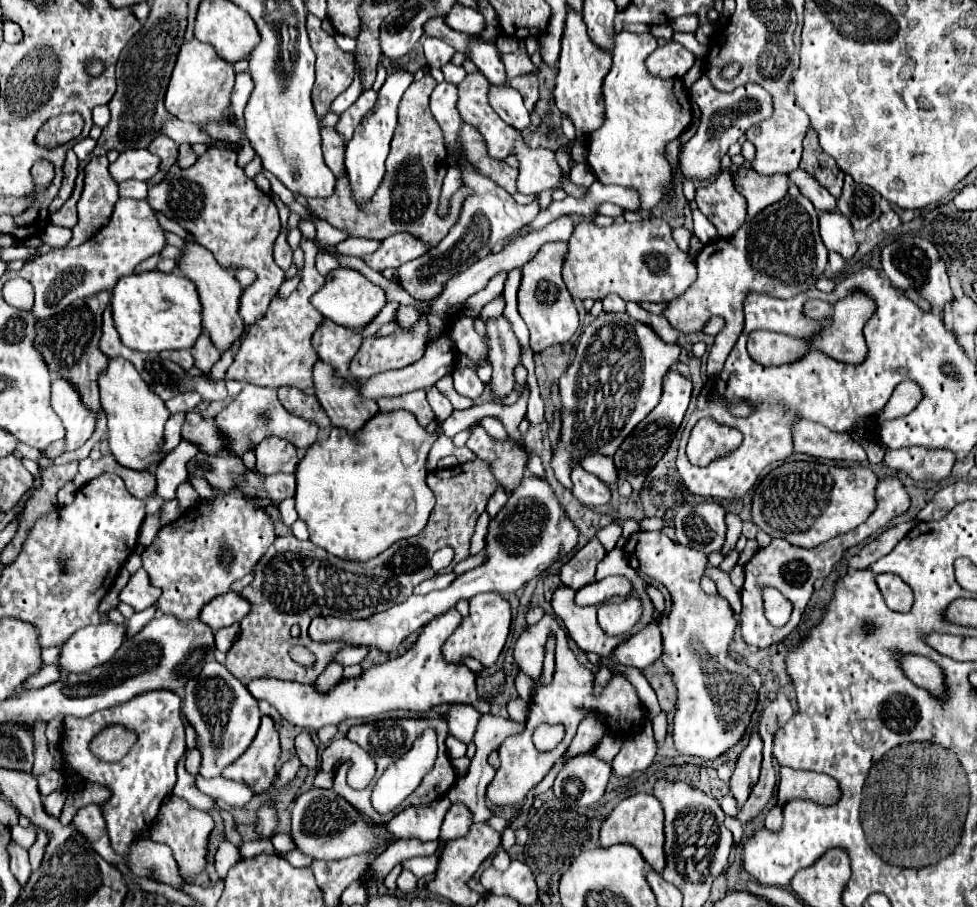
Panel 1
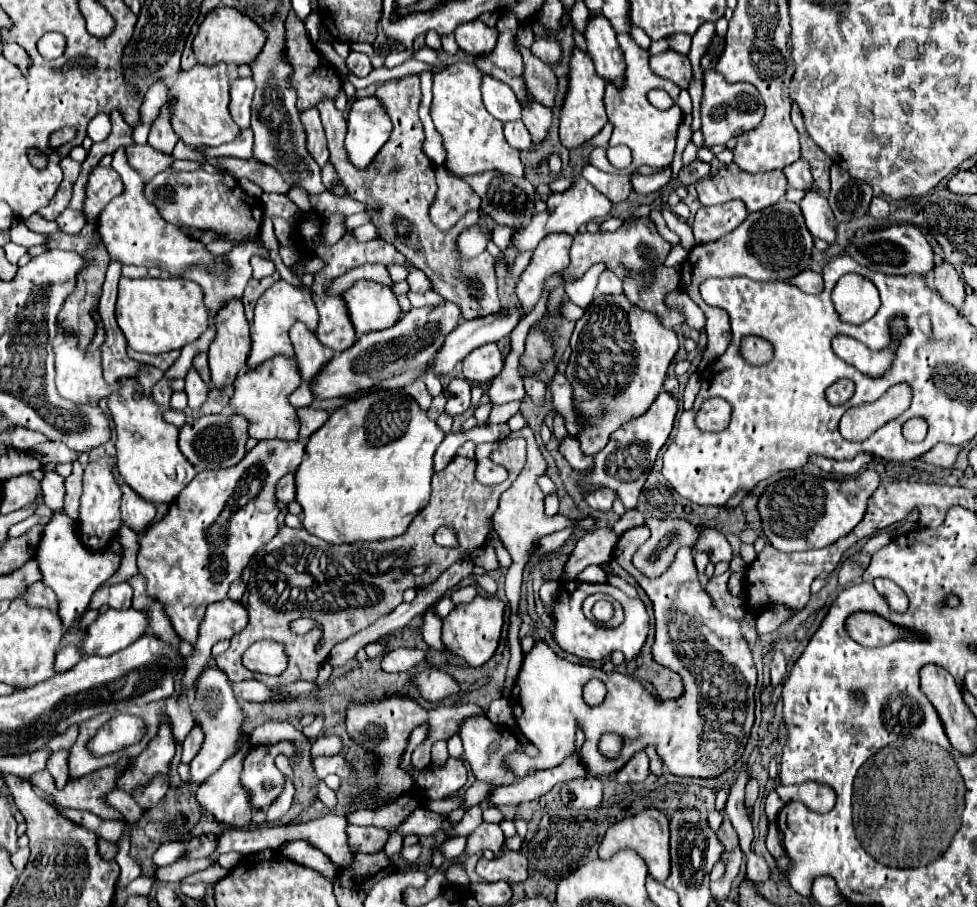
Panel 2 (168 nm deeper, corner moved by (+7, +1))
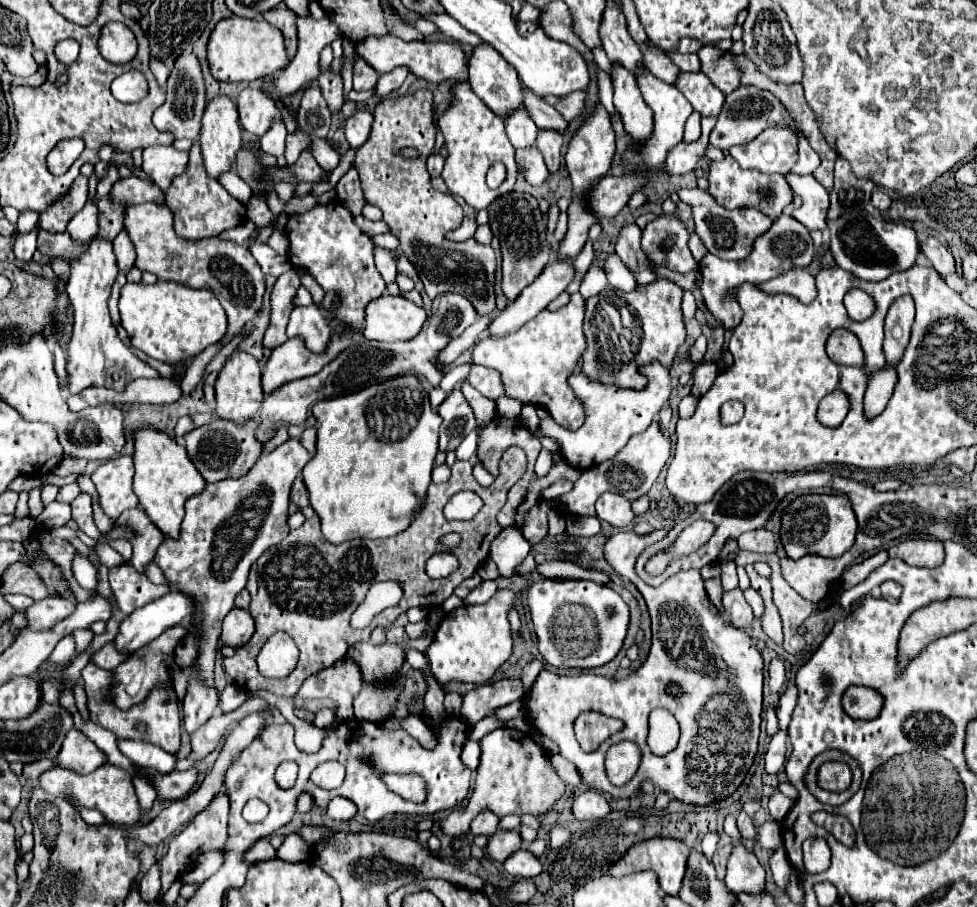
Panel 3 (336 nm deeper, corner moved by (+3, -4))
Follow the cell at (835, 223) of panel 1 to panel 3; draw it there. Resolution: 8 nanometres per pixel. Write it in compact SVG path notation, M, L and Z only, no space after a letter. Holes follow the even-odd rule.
M788 173L788 183L794 193L802 197L802 207L792 211L792 215L806 225L810 231L824 231L826 229L826 219L828 219L828 191L812 177L812 175L792 175Z

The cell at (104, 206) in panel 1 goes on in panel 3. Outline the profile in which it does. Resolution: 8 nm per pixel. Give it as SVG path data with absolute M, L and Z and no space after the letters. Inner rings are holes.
M126 177L126 179L118 179L112 185L110 199L118 205L136 205L146 201L164 203L164 191L154 183L142 181L138 177Z

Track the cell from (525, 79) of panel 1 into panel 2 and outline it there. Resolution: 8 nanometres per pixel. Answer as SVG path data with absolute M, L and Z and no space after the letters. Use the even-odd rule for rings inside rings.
M532 100L532 106L522 106L522 114L524 114L522 122L528 128L534 144L540 144L552 126L552 110Z

